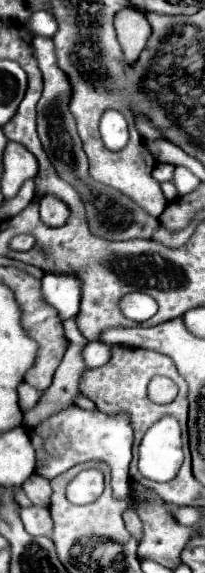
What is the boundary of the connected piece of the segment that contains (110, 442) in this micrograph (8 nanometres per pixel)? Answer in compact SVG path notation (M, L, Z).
M70 405L52 413L52 417L46 417L38 425L34 425L28 435L36 451L36 467L34 467L36 475L42 475L44 479L54 479L56 475L64 473L76 463L100 459L100 461L106 461L110 467L116 467L114 497L118 497L118 501L124 501L128 509L136 507L136 489L128 473L130 461L132 461L132 443L134 443L130 413L120 411L114 415L106 415L98 409L82 409L78 405Z

